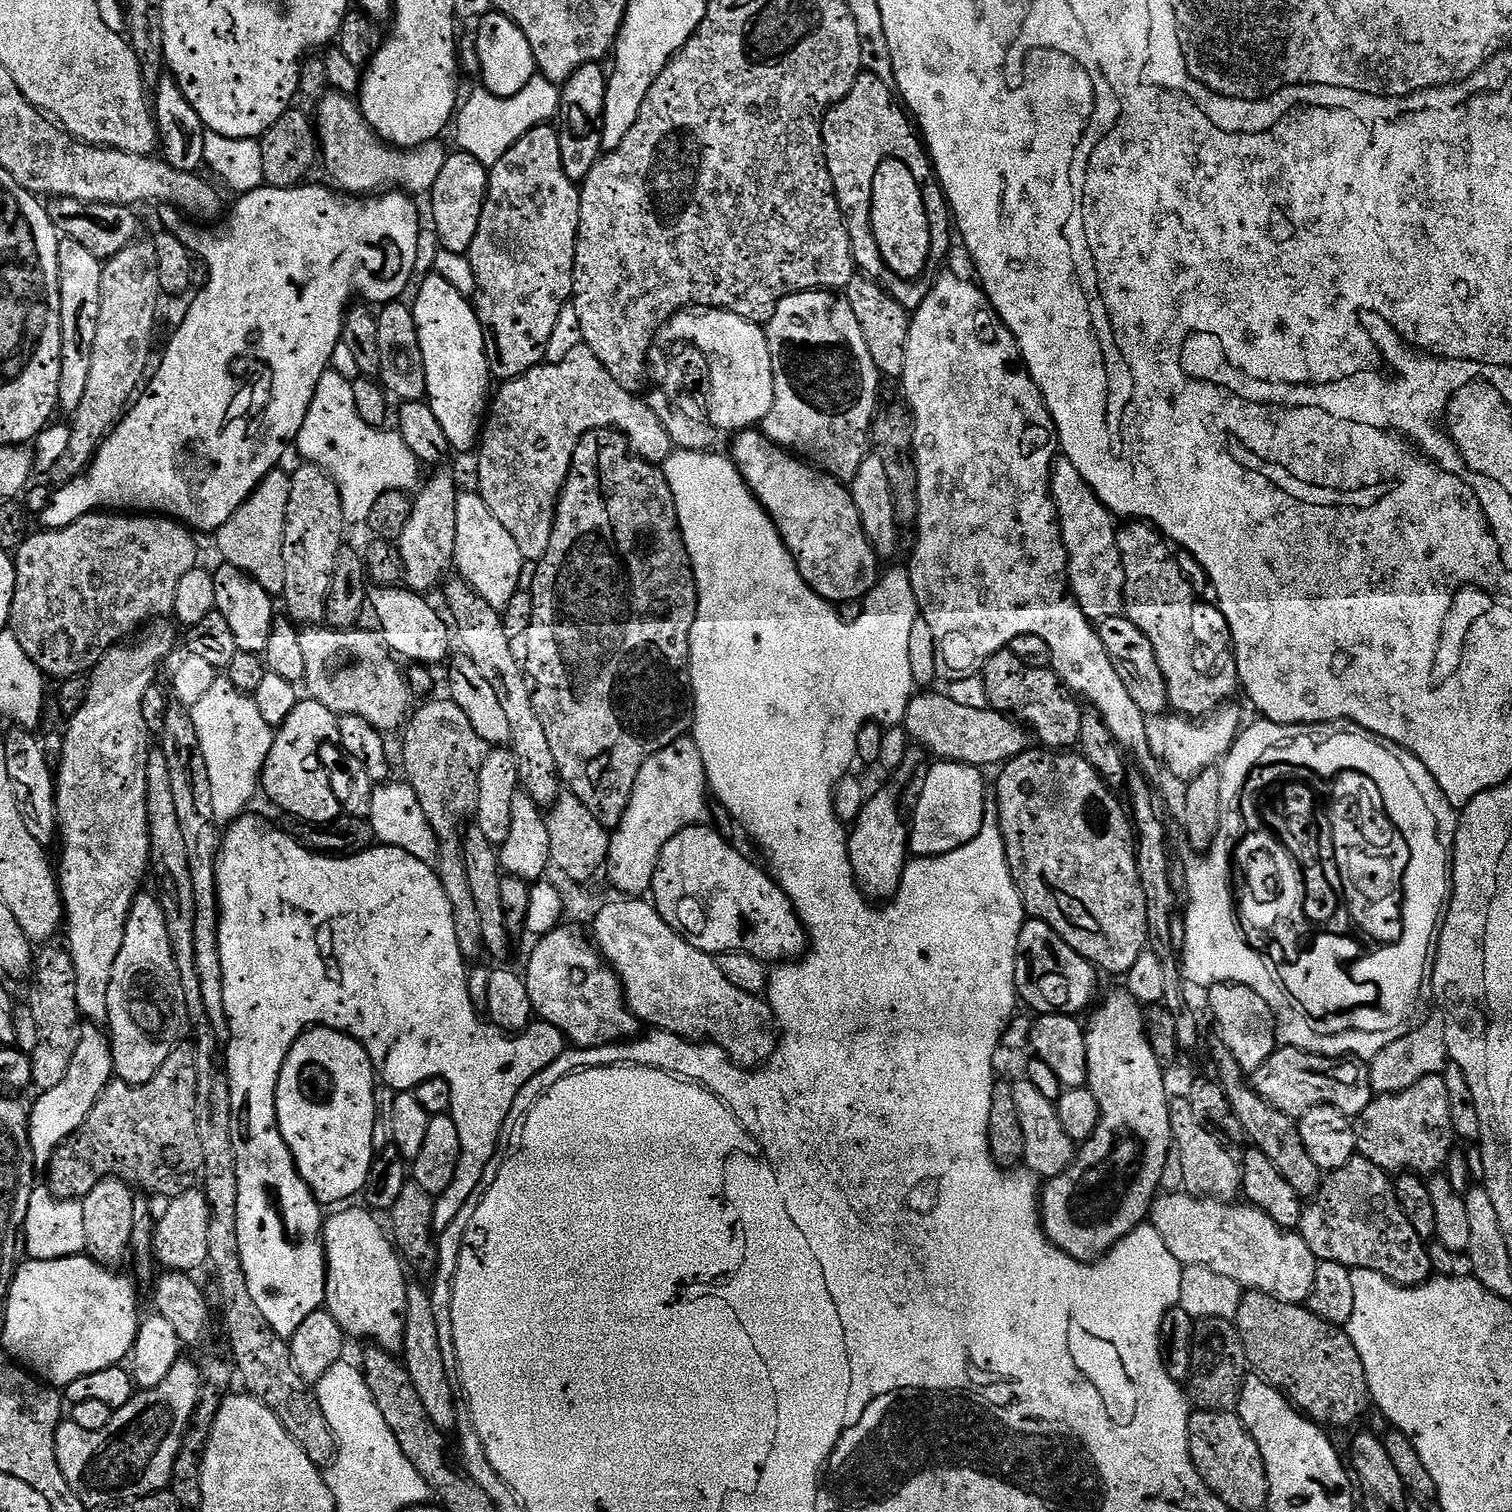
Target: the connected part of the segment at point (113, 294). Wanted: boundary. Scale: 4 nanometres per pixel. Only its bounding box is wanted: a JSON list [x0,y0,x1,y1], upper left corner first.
[50,238,162,486]

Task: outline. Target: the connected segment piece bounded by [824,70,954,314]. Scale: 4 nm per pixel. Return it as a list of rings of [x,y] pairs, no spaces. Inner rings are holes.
[[[861,71],[854,86],[850,86],[850,94],[833,104],[824,116],[824,157],[834,182],[840,212],[844,215],[844,225],[850,234],[850,250],[857,269],[869,280],[885,288],[907,312],[915,312],[918,306],[922,306],[926,294],[930,294],[932,284],[924,278],[904,279],[888,268],[883,260],[882,251],[872,233],[871,222],[871,196],[878,166],[886,159],[897,159],[904,162],[914,174],[932,231],[928,258],[932,268],[945,267],[944,259],[952,248],[952,236],[954,240],[954,220],[950,215],[948,200],[944,197],[944,188],[934,174],[928,149],[918,135],[909,113],[902,107],[897,93],[874,74]]]

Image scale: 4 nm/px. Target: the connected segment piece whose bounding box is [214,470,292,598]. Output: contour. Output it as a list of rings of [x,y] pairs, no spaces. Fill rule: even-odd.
[[[277,470],[266,474],[266,478],[246,498],[246,502],[236,511],[222,527],[217,528],[214,533],[216,548],[221,552],[223,563],[232,564],[238,570],[245,572],[250,578],[262,586],[269,596],[273,598],[283,597],[286,586],[286,562],[284,561],[284,535],[286,534],[286,506],[290,506],[290,486],[292,477],[286,471]]]

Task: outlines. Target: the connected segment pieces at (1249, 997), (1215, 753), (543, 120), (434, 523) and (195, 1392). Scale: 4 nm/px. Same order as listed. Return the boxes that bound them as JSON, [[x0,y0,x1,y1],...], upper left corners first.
[[1208,984,1276,1073],[1164,706,1242,782],[454,103,558,170],[398,472,458,594],[56,1358,202,1510]]

